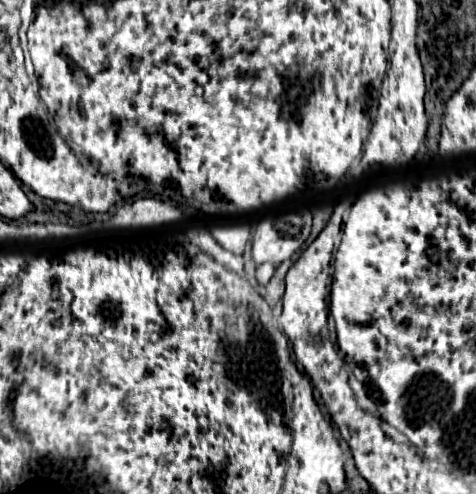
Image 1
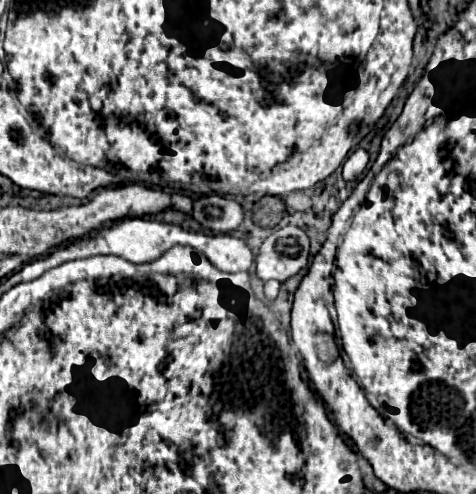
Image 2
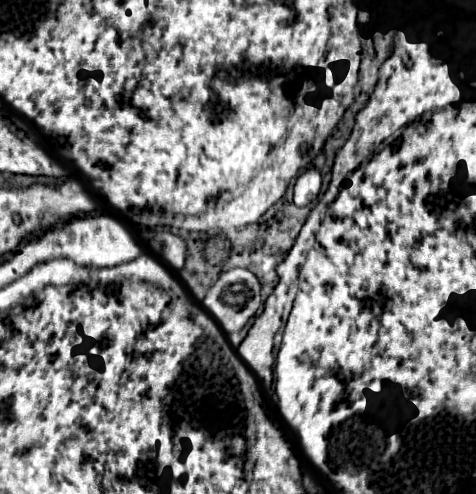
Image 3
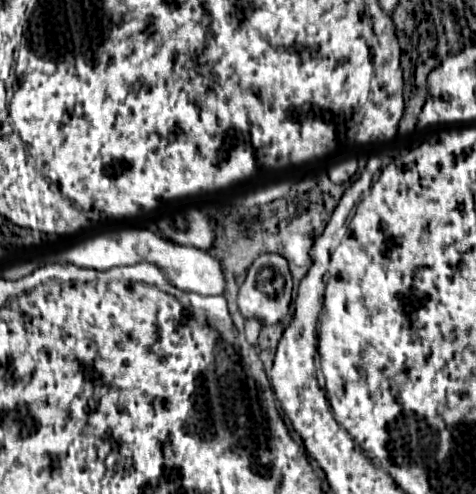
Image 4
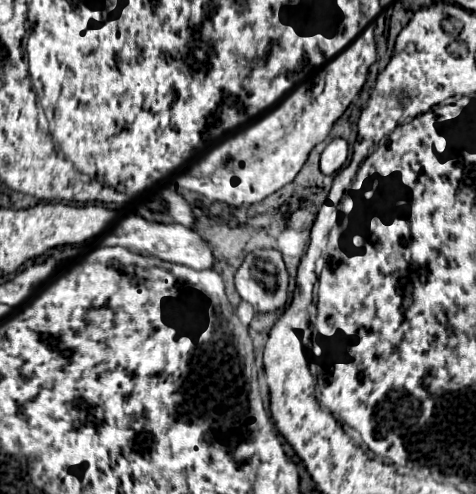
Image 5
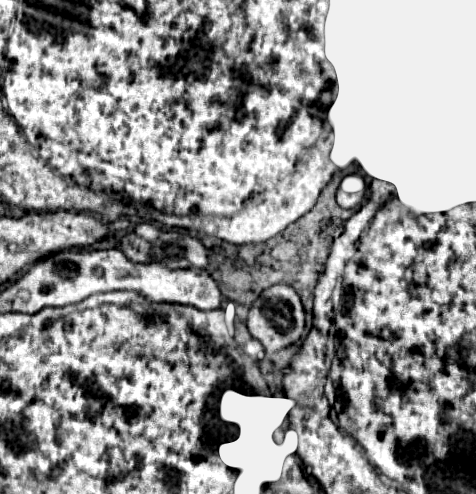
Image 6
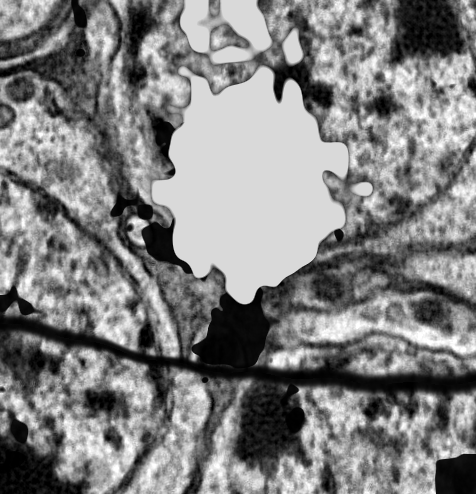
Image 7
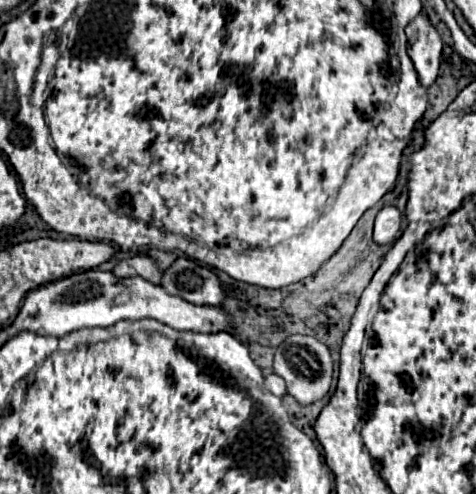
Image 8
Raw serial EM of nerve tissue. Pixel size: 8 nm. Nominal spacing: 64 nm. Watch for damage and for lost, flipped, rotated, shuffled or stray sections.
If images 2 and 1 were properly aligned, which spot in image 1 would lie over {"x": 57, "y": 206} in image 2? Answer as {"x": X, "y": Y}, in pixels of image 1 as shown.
{"x": 77, "y": 217}

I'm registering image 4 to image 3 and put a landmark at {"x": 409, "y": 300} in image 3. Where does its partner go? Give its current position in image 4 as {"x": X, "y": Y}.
{"x": 446, "y": 296}

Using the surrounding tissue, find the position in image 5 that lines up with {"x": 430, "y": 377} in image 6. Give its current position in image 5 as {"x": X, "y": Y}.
{"x": 416, "y": 340}

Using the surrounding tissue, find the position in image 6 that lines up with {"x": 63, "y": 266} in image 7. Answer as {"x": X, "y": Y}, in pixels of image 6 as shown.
{"x": 427, "y": 222}

